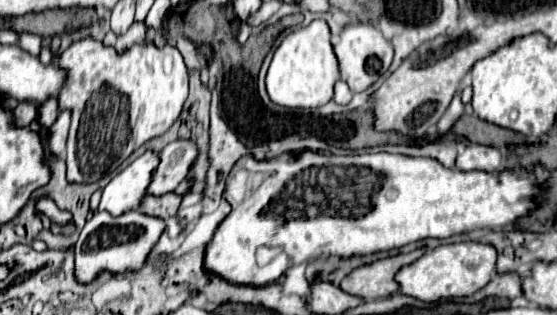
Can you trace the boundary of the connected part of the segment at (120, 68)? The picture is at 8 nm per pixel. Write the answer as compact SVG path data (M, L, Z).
M86 36L72 42L60 54L54 54L50 48L42 48L40 60L42 64L52 64L66 70L64 86L58 92L58 106L60 110L72 112L72 130L66 156L70 182L98 182L102 176L114 172L144 142L164 134L180 116L188 98L188 68L182 54L170 44L158 48L152 42L140 42L126 52L116 52L114 46L104 46L102 40Z

